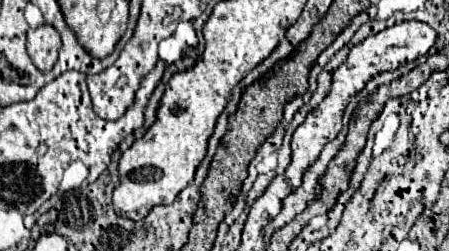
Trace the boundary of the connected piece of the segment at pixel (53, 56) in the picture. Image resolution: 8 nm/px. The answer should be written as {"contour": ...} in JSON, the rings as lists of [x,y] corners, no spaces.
{"contour":[[[42,24],[38,28],[28,30],[28,54],[38,70],[48,72],[58,60],[58,50],[62,46],[60,34],[50,24]]]}

